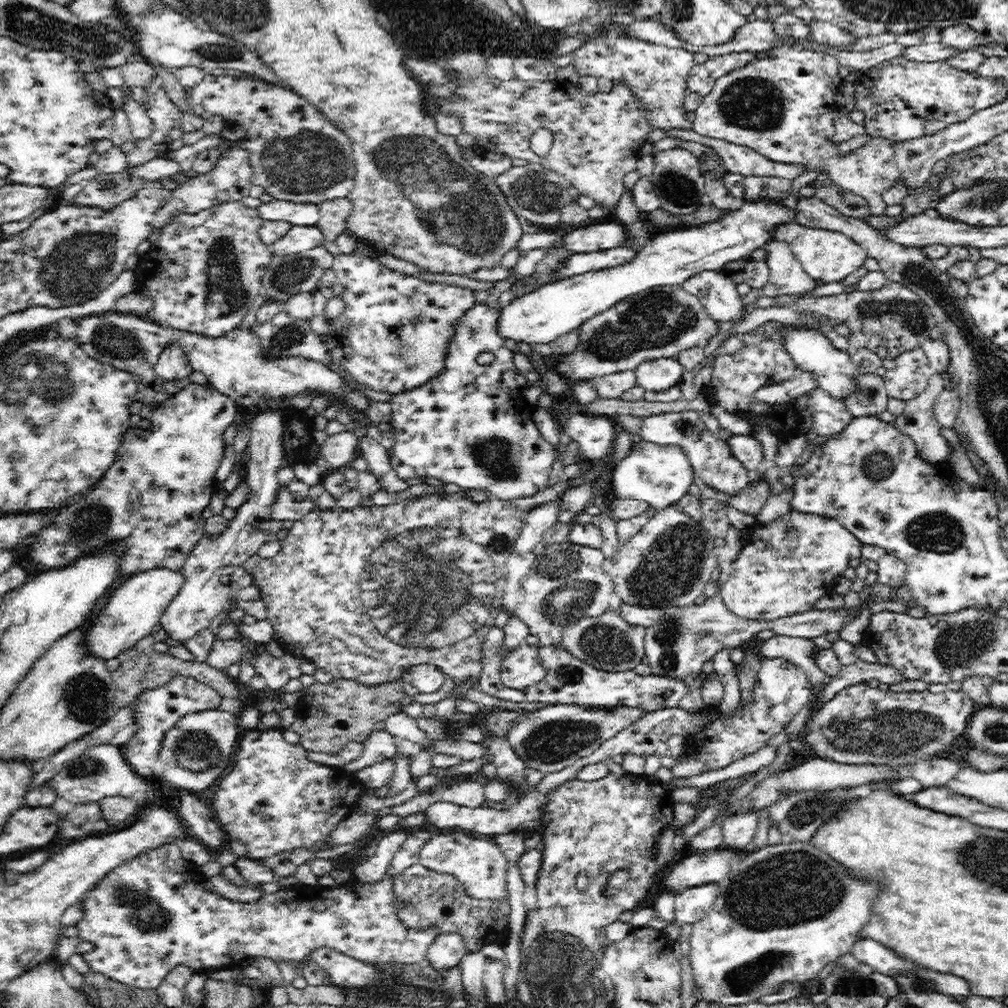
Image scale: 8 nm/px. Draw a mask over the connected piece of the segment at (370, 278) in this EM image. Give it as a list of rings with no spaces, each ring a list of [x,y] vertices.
[[[355,254],[336,255],[332,270],[336,282],[345,288],[341,294],[345,307],[342,314],[329,320],[326,334],[322,335],[330,362],[367,389],[389,392],[391,395],[418,388],[444,370],[444,354],[456,332],[454,324],[477,303],[472,291],[459,286],[422,281],[414,275],[388,269],[380,261]]]

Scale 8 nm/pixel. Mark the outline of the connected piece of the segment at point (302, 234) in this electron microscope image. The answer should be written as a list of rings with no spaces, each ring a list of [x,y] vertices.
[[[292,225],[292,228],[280,240],[274,242],[270,249],[275,256],[288,259],[292,255],[320,246],[323,242],[323,232],[317,226]]]

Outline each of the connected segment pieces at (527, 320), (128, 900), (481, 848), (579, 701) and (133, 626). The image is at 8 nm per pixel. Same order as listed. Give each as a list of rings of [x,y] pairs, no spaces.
[[[758,198],[756,201],[739,203],[737,208],[714,222],[652,235],[649,242],[626,264],[563,278],[519,297],[499,312],[498,333],[502,339],[512,338],[516,343],[527,342],[531,346],[546,344],[639,293],[658,286],[681,286],[682,282],[704,270],[724,271],[724,265],[728,262],[748,259],[754,250],[764,248],[766,242],[774,240],[776,226],[796,221],[796,211],[780,201]]]
[[[164,843],[114,867],[80,900],[83,917],[77,927],[79,937],[94,944],[93,950],[82,954],[91,971],[126,986],[156,990],[170,971],[180,964],[194,970],[208,970],[238,966],[240,962],[256,956],[300,963],[304,958],[309,959],[314,950],[323,947],[373,965],[419,964],[426,961],[430,945],[440,934],[436,927],[424,930],[406,928],[397,919],[393,905],[393,877],[388,874],[376,884],[352,881],[338,888],[320,884],[313,888],[300,882],[300,902],[296,888],[279,889],[263,895],[256,903],[242,903],[226,898],[226,890],[207,890],[204,883],[198,866],[184,860],[178,844]]]
[[[435,832],[432,838],[422,844],[418,863],[434,871],[454,875],[464,885],[464,891],[472,898],[506,901],[506,873],[508,870],[506,857],[494,840],[482,835],[465,832]]]
[[[542,646],[537,648],[539,661],[545,668],[545,676],[534,686],[523,690],[511,689],[502,684],[501,667],[510,650],[502,649],[483,660],[482,672],[478,687],[483,693],[512,702],[542,702],[547,705],[578,705],[583,708],[611,710],[614,706],[629,706],[634,710],[646,713],[680,705],[683,695],[688,691],[685,680],[671,676],[642,676],[633,670],[606,672],[574,657],[562,646]]]
[[[155,569],[135,575],[112,590],[108,602],[93,624],[86,629],[86,653],[93,658],[110,660],[125,650],[138,645],[142,638],[153,634],[158,628],[160,617],[182,588],[184,575],[180,571]]]

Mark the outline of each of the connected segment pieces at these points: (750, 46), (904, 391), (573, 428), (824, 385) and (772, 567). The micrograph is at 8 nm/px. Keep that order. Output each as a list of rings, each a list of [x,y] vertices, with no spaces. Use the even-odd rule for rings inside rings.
[[[756,20],[749,22],[748,25],[741,27],[738,34],[735,35],[734,42],[718,47],[692,47],[678,46],[678,42],[674,42],[674,34],[670,34],[670,27],[664,28],[664,46],[674,46],[674,48],[684,48],[691,50],[692,54],[702,52],[708,57],[722,56],[732,52],[754,52],[763,53],[774,49],[775,47],[792,47],[801,40],[790,36],[777,36],[772,23]]]
[[[914,348],[895,358],[895,368],[883,376],[888,394],[898,400],[912,400],[922,394],[933,374],[922,348]]]
[[[581,412],[567,416],[567,420],[564,421],[563,430],[570,436],[570,440],[573,440],[578,444],[579,452],[584,458],[604,458],[604,456],[610,455],[619,428],[619,426],[616,426],[613,417],[594,414],[588,415]]]
[[[786,326],[781,332],[781,342],[798,370],[812,373],[819,384],[818,388],[826,393],[836,398],[846,398],[857,389],[855,378],[858,371],[850,358],[850,351],[836,349],[830,340],[820,333],[818,327],[796,329],[794,326]]]
[[[788,512],[766,526],[752,526],[750,540],[744,544],[737,560],[732,563],[728,580],[720,589],[724,605],[732,613],[750,620],[776,620],[814,608],[816,600],[834,590],[834,578],[842,576],[850,567],[850,560],[862,558],[862,541],[832,518],[800,512]]]

